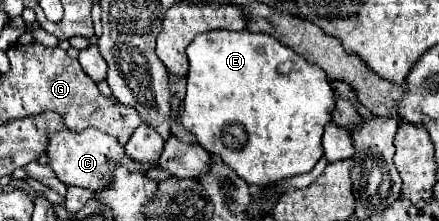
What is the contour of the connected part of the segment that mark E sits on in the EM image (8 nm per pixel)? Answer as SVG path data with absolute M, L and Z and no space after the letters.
M210 30L198 34L188 50L188 92L184 98L184 110L180 122L190 130L198 144L210 154L220 156L240 178L254 186L268 186L278 180L306 174L322 158L322 132L324 124L332 120L334 94L326 74L308 64L302 56L280 44L270 34L254 34L248 30Z

